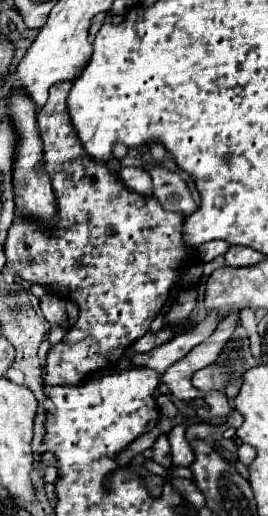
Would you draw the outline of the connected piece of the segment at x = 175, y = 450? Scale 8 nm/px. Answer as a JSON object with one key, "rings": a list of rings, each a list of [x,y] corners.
{"rings":[[[176,424],[170,432],[168,432],[168,442],[172,446],[172,458],[174,458],[174,466],[190,466],[194,462],[194,450],[192,446],[186,442],[184,438],[186,426],[184,424]]]}

